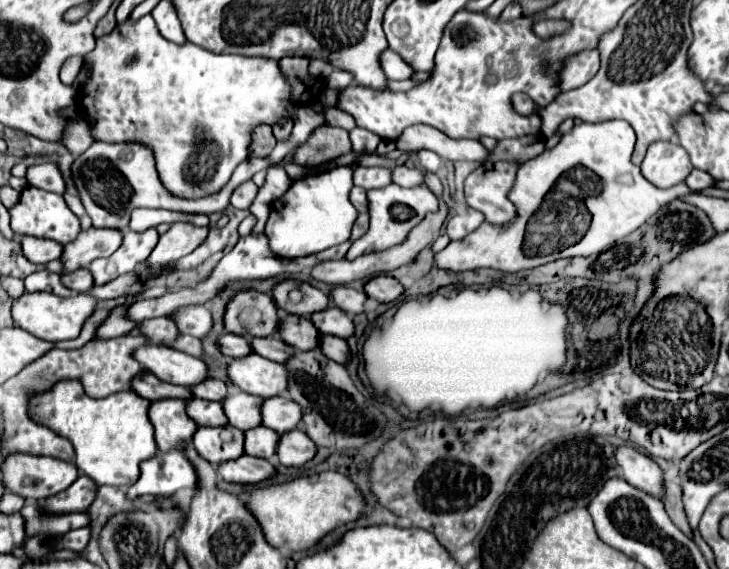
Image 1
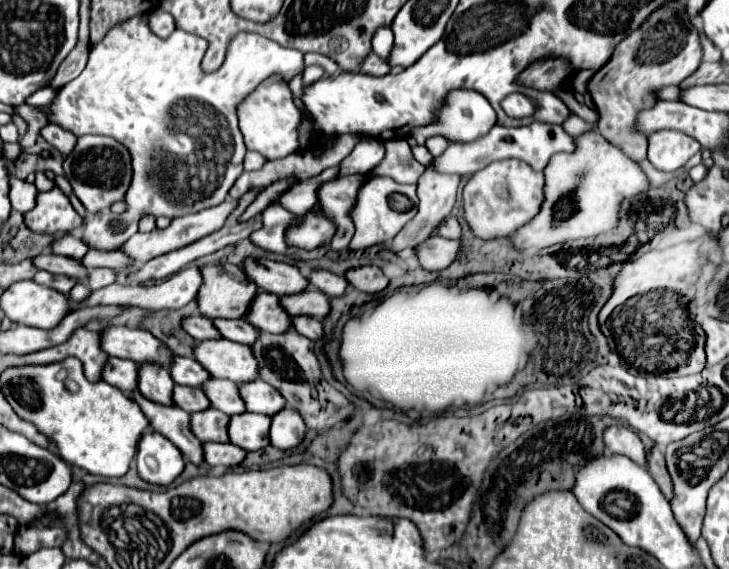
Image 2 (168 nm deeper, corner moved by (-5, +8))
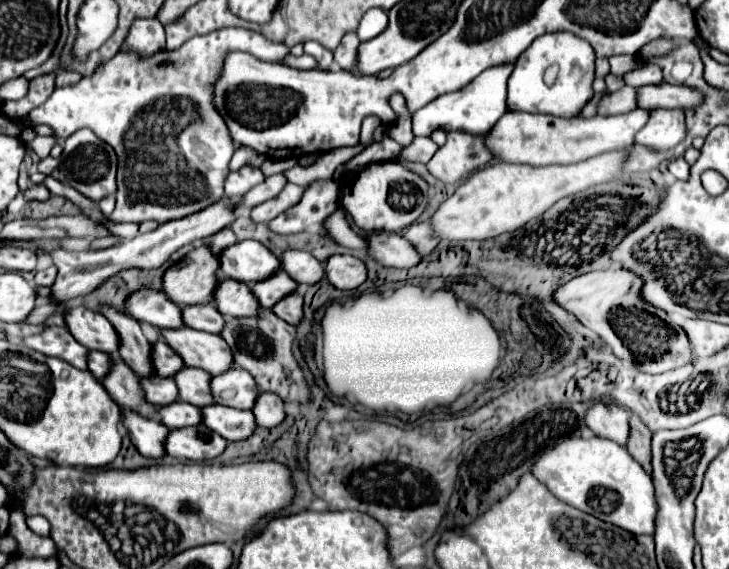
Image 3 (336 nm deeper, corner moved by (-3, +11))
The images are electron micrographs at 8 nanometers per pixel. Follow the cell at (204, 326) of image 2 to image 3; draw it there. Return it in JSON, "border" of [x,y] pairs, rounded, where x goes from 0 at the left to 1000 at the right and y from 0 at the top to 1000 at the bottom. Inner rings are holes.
{"border":[[[191,510],[177,520],[174,548],[193,566],[218,576],[251,576],[248,541],[229,527],[232,520],[213,510]]]}

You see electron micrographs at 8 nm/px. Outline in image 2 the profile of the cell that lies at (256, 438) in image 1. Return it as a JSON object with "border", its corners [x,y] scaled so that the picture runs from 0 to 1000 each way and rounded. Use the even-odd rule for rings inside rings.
{"border":[[[331,726],[314,736],[314,775],[336,793],[353,793],[369,782],[369,733]]]}

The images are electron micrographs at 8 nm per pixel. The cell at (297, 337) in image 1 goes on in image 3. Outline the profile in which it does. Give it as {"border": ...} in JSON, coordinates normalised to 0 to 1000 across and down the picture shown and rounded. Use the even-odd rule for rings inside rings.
{"border":[[[314,489],[303,492],[300,517],[295,513],[295,534],[306,555],[320,555],[320,559],[355,555],[355,541],[358,541],[344,503]]]}

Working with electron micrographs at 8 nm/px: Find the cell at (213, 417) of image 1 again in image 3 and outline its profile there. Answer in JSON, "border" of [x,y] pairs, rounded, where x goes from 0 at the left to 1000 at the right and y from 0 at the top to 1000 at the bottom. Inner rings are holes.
{"border":[[[204,661],[202,668],[193,668],[193,678],[199,685],[202,703],[207,703],[207,710],[215,714],[226,714],[226,710],[237,710],[246,703],[246,685],[240,668],[235,664],[221,664],[221,661]]]}

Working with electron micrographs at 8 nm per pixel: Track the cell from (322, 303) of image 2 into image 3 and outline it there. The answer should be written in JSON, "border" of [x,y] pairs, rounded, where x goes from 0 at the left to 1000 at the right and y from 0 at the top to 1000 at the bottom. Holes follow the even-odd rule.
{"border":[[[383,475],[377,485],[372,485],[372,492],[344,503],[344,510],[350,513],[350,520],[361,541],[374,541],[391,520],[407,513],[407,506],[410,506],[410,499],[405,492],[399,492],[399,485],[394,485],[391,475]]]}

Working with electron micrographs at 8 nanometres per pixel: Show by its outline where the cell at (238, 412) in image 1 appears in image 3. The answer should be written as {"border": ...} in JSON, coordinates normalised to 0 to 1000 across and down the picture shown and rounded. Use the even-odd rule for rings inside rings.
{"border":[[[251,647],[240,661],[246,682],[246,703],[267,710],[273,717],[284,710],[295,710],[289,692],[289,661],[273,647]]]}

